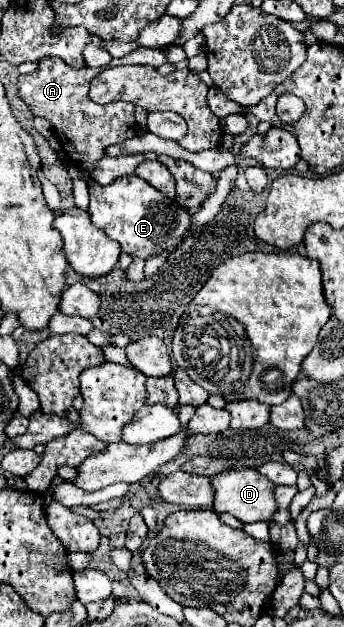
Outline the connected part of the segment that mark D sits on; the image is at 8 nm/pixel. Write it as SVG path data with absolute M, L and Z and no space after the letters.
M228 469L222 471L220 475L212 477L212 489L214 489L214 511L216 513L232 513L244 523L254 523L254 521L268 521L274 511L276 511L276 501L274 501L274 485L260 475L256 469Z

